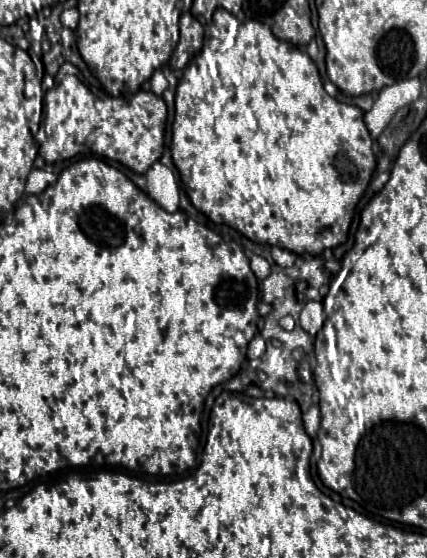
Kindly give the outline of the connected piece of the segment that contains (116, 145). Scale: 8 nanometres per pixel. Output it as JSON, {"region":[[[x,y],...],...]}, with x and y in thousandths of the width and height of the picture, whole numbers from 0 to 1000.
{"region":[[[152,111],[133,136],[129,154],[103,168],[98,219],[82,249],[89,256],[89,278],[105,283],[108,292],[129,292],[133,287],[157,287],[176,276],[218,276],[232,283],[283,290],[288,297],[307,301],[311,308],[340,312],[358,290],[377,283],[382,272],[382,244],[386,244],[386,215],[391,215],[391,190],[377,172],[363,172],[358,165],[326,161],[302,172],[246,172],[227,176],[185,140],[180,118],[166,111]]]}

